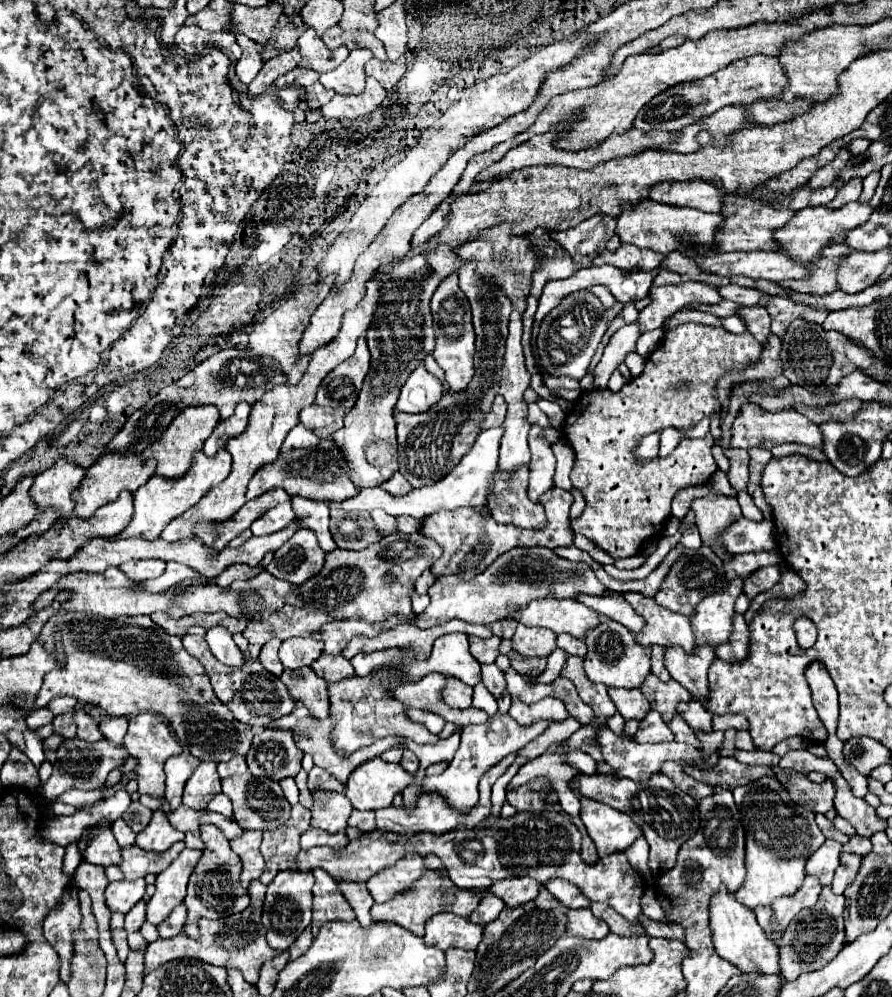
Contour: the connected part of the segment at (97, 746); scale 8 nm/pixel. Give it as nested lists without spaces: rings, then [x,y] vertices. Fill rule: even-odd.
[[[69,739],[65,741],[59,749],[57,749],[57,763],[53,767],[53,775],[47,783],[41,785],[41,795],[49,801],[55,801],[61,793],[65,793],[67,789],[83,789],[83,791],[103,791],[105,797],[111,797],[113,791],[105,789],[103,783],[107,779],[107,775],[123,765],[123,759],[127,759],[127,749],[125,747],[115,747],[115,743],[107,743],[107,739],[101,739],[97,743],[87,743],[81,739]]]

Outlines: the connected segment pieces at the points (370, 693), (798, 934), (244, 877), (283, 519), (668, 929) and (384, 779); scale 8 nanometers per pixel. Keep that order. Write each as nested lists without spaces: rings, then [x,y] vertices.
[[[375,671],[375,675],[353,675],[347,679],[341,679],[337,683],[329,685],[329,697],[331,697],[331,719],[335,723],[333,731],[333,743],[337,749],[343,749],[343,753],[353,753],[359,747],[371,745],[377,739],[399,735],[413,739],[418,744],[435,744],[440,738],[430,733],[421,723],[413,723],[407,715],[405,703],[399,703],[387,695],[387,687],[391,683],[403,683],[401,679],[395,679],[391,671]]]
[[[823,887],[815,907],[801,911],[783,933],[779,943],[779,967],[785,981],[795,981],[801,973],[817,971],[825,967],[845,945],[845,927],[843,927],[845,897],[835,895],[829,887]]]
[[[245,831],[241,837],[231,841],[231,849],[241,859],[241,885],[247,887],[253,879],[259,879],[263,873],[263,857],[259,851],[261,831]]]
[[[281,503],[273,509],[269,509],[267,513],[263,513],[253,525],[251,525],[251,531],[253,535],[269,535],[269,533],[275,533],[275,531],[281,531],[285,529],[291,521],[295,519],[295,513],[291,509],[291,503]]]
[[[644,914],[639,916],[639,921],[645,928],[648,936],[665,939],[685,939],[683,929],[677,923],[668,923],[663,921],[653,921],[646,917]]]
[[[373,759],[359,765],[347,781],[345,795],[359,811],[377,811],[391,805],[391,799],[413,781],[401,765]]]

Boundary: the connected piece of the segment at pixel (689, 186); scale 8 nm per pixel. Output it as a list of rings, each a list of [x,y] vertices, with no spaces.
[[[687,181],[687,183],[657,183],[649,191],[649,199],[673,207],[695,207],[709,213],[719,213],[721,193],[707,181]]]

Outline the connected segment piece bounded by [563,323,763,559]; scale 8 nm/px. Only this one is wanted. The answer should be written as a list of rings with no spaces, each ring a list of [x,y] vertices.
[[[685,323],[665,333],[659,347],[647,357],[639,377],[627,381],[621,391],[585,391],[563,421],[563,435],[575,451],[571,483],[587,501],[581,517],[571,521],[575,533],[585,535],[613,559],[633,557],[643,543],[657,539],[671,515],[671,501],[679,489],[709,481],[717,471],[711,455],[713,437],[683,439],[675,455],[637,461],[633,449],[641,435],[677,427],[687,431],[703,417],[719,411],[715,381],[725,371],[739,371],[759,359],[763,345],[751,333],[729,333],[721,327]]]

